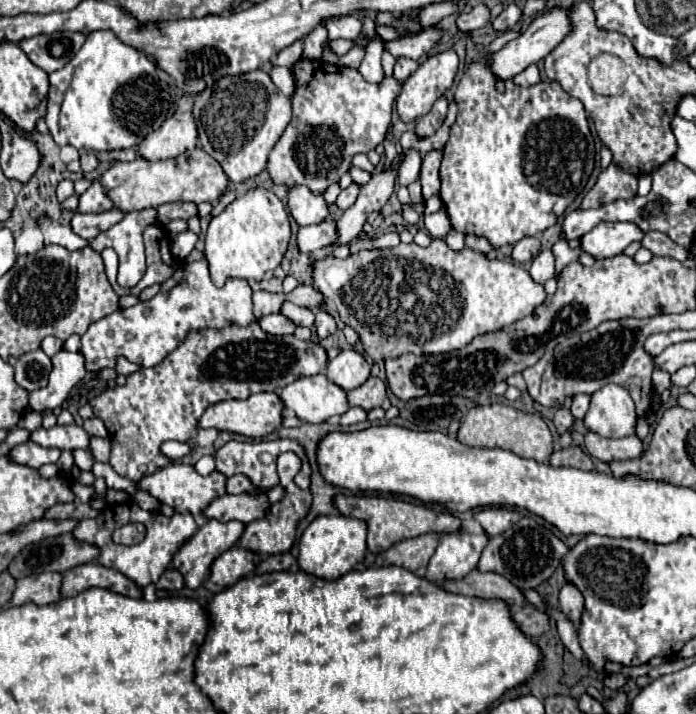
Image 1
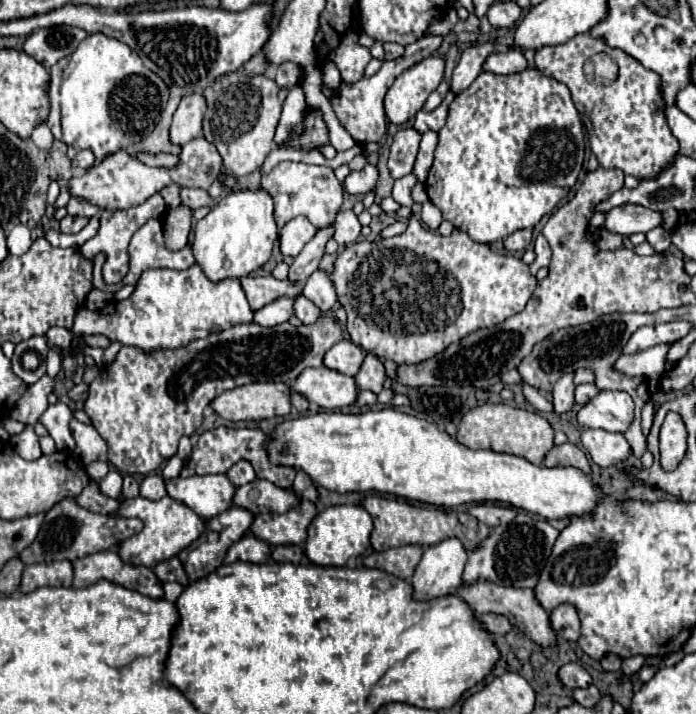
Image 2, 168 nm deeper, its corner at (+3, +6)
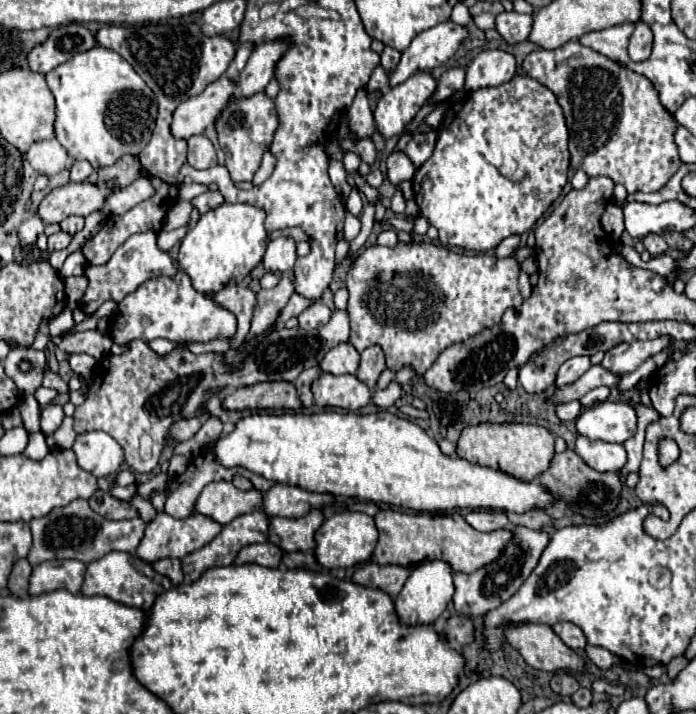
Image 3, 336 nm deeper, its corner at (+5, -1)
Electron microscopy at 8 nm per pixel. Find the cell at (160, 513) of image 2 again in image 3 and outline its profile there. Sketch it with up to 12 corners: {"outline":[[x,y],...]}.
{"outline":[[160,512],[136,554],[146,562],[200,550],[222,524]]}

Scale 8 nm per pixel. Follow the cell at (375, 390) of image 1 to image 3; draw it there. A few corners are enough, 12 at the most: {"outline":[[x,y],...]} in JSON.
{"outline":[[368,346],[360,354],[356,376],[376,386],[386,368],[382,348]]}

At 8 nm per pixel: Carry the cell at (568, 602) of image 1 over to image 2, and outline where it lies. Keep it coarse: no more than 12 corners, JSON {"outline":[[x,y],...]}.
{"outline":[[560,603],[550,613],[552,627],[568,641],[580,637],[578,611]]}

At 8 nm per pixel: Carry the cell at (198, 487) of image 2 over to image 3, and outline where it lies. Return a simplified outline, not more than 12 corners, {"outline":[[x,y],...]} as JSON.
{"outline":[[210,482],[196,512],[228,524],[262,508],[264,494],[232,482]]}

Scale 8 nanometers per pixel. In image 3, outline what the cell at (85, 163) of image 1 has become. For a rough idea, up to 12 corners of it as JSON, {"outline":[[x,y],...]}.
{"outline":[[86,160],[74,162],[70,168],[72,182],[84,182],[94,168]]}

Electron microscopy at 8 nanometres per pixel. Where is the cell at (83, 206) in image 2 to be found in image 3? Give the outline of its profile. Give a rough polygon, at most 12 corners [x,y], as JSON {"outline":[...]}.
{"outline":[[68,216],[60,222],[64,232],[74,236],[84,226],[82,216]]}

